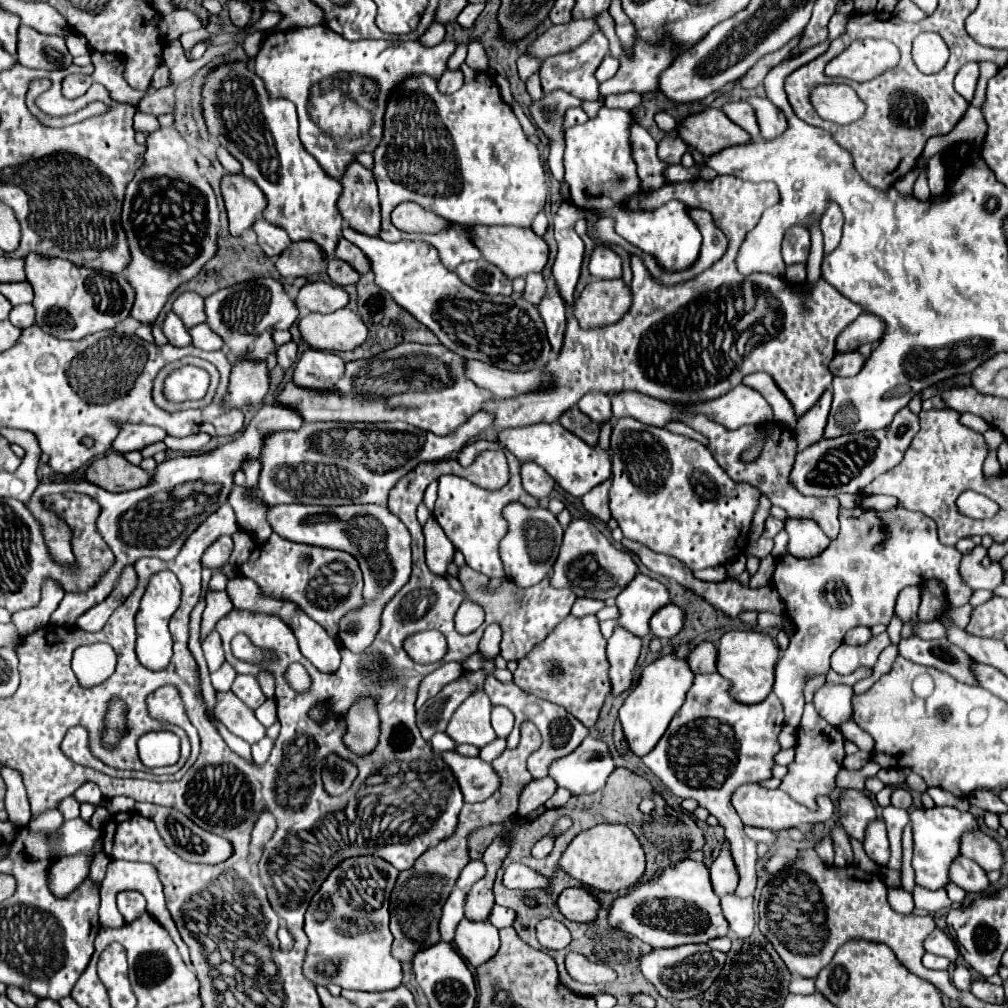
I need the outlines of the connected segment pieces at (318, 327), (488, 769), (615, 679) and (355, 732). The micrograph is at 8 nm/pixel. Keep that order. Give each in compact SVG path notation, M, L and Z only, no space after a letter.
M348 307L334 313L308 313L298 321L304 343L314 349L350 351L364 343L368 329L360 315Z
M446 751L440 757L452 769L466 803L484 801L498 789L498 775L494 773L492 765L484 763L480 757L470 759L456 751Z
M614 633L608 641L608 677L612 683L612 697L632 689L632 671L640 657L642 641L632 633Z
M358 697L344 715L344 745L356 755L368 755L376 749L380 737L380 717L374 697Z

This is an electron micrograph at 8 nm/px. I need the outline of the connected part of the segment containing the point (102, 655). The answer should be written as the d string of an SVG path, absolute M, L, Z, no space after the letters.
M108 643L82 645L74 651L71 667L83 687L94 687L114 673L116 653Z

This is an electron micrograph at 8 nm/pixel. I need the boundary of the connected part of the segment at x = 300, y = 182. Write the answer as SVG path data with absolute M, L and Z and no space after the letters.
M232 63L214 69L214 73L204 83L202 95L210 137L222 143L242 163L242 173L252 179L268 199L268 207L264 209L262 217L272 225L280 225L280 229L288 233L292 243L304 239L316 241L316 245L324 249L324 257L332 257L342 233L342 217L336 209L336 201L340 197L340 181L326 175L312 159L312 155L308 155L302 147L302 141L298 139L296 107L286 99L270 99L262 79L256 77L256 73L252 73L244 63Z

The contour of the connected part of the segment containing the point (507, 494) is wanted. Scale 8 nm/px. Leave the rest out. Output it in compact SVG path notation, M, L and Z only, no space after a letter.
M508 451L504 453L510 467L510 481L502 489L488 491L478 485L472 485L464 478L442 475L438 478L438 497L434 507L434 519L440 523L440 527L454 543L454 547L462 551L466 565L488 577L504 577L502 561L498 557L498 543L506 535L506 521L502 519L502 507L510 501L522 501L528 507L538 505L538 499L528 495L520 483L520 461Z

